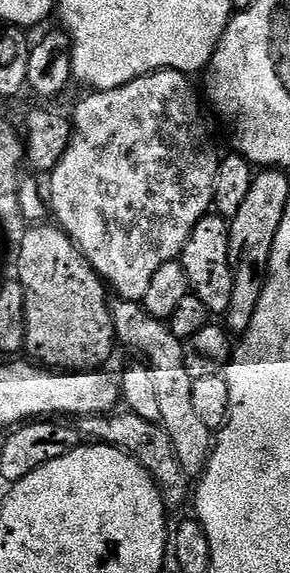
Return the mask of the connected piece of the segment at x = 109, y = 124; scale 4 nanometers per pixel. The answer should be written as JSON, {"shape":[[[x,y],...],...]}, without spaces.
{"shape":[[[155,71],[152,75],[142,75],[117,89],[87,93],[87,96],[75,107],[69,145],[59,164],[49,173],[49,179],[51,179],[49,207],[53,212],[53,219],[55,215],[54,222],[75,242],[79,252],[87,258],[87,263],[99,274],[99,278],[103,280],[104,284],[114,294],[116,291],[120,300],[128,303],[142,304],[149,284],[153,282],[153,273],[157,273],[157,269],[161,269],[161,265],[174,263],[182,256],[197,221],[201,221],[213,207],[215,178],[217,177],[220,156],[215,155],[215,147],[211,144],[211,131],[207,128],[206,117],[203,116],[204,104],[201,102],[200,92],[198,95],[194,85],[187,79],[190,78],[181,71]]]}

